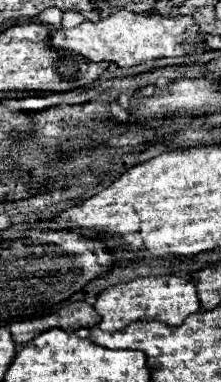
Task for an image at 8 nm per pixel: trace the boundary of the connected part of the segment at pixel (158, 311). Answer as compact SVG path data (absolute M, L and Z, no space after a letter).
M163 275L163 277L141 277L129 283L109 287L103 293L99 293L95 309L101 315L101 325L105 327L119 327L133 321L161 321L169 327L177 327L185 321L187 315L197 313L201 309L201 303L197 301L195 283L175 275Z

